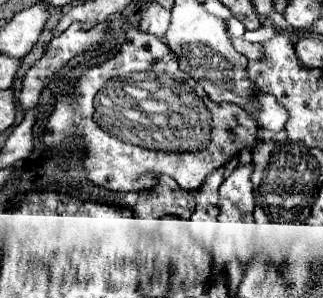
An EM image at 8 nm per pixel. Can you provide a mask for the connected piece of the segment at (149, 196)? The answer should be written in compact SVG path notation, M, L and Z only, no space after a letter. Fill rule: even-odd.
M168 176L158 178L158 186L150 192L140 192L140 200L136 206L132 206L136 216L164 216L164 214L172 214L172 216L182 216L188 218L190 208L194 208L194 204L188 204L186 198L190 198L192 194L186 196L184 190L180 190L180 186L176 186L176 182Z

